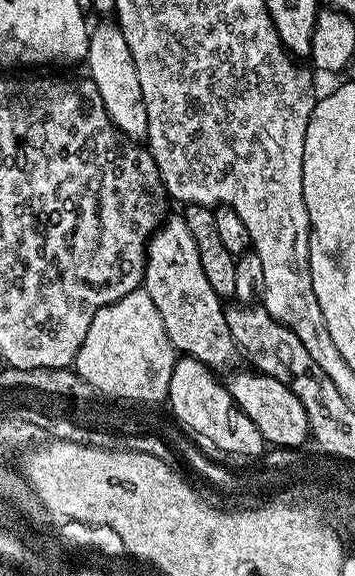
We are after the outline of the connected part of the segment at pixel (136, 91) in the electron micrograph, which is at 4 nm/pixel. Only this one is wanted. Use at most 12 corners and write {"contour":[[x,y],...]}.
{"contour":[[115,21],[88,35],[87,77],[125,139],[147,139],[146,100]]}

